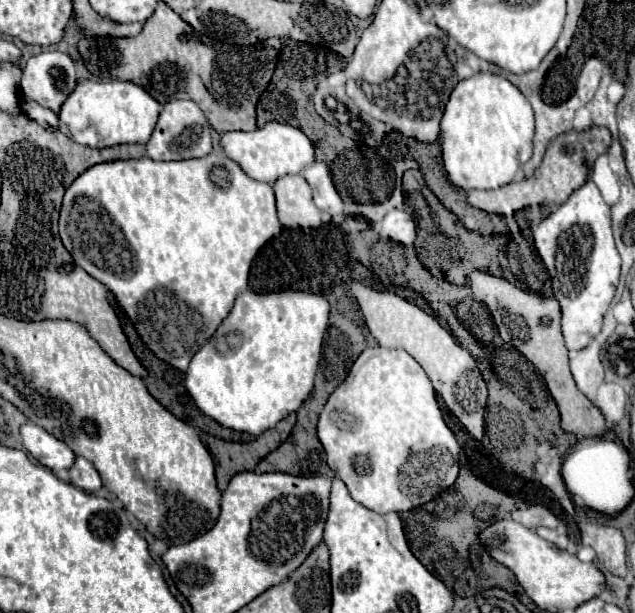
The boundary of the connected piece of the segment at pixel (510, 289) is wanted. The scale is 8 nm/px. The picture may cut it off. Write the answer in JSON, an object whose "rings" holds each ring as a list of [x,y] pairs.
{"rings":[[[483,271],[471,273],[469,281],[471,281],[473,295],[489,307],[501,339],[505,343],[511,343],[513,347],[517,347],[543,375],[553,399],[561,411],[563,431],[577,435],[577,439],[601,437],[607,431],[605,419],[603,419],[601,411],[577,389],[577,385],[571,377],[571,371],[569,371],[567,347],[565,347],[565,341],[561,335],[561,309],[559,309],[557,299],[523,291],[505,279],[493,277]]]}

